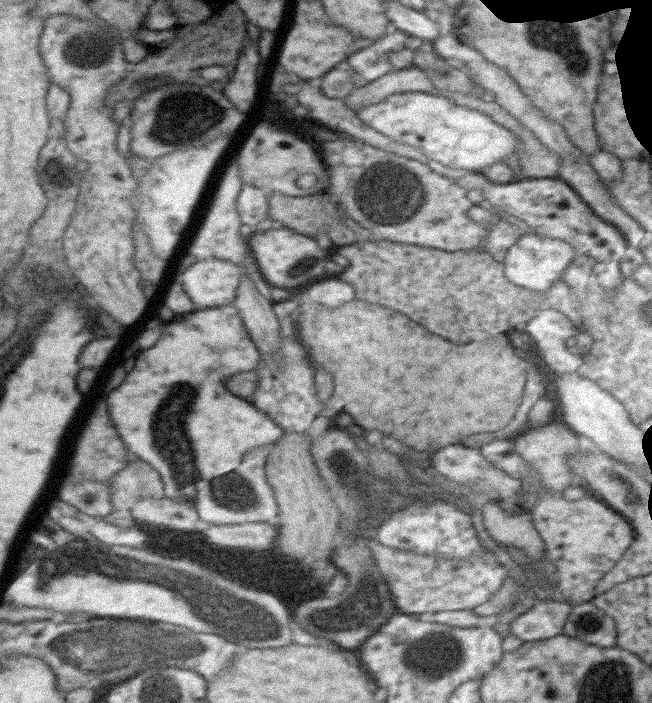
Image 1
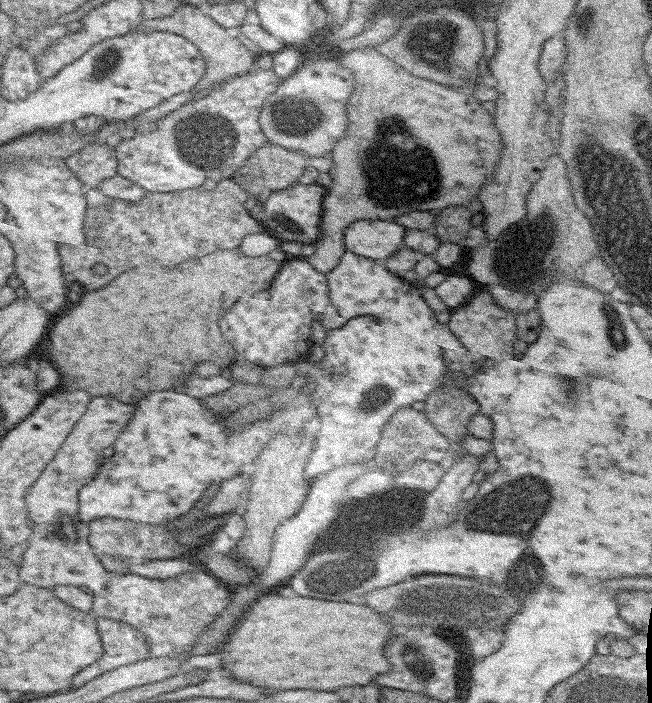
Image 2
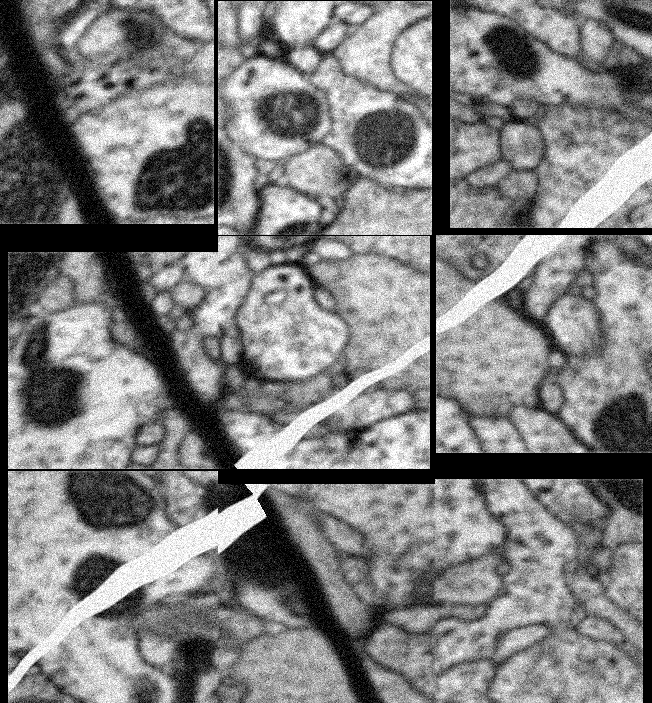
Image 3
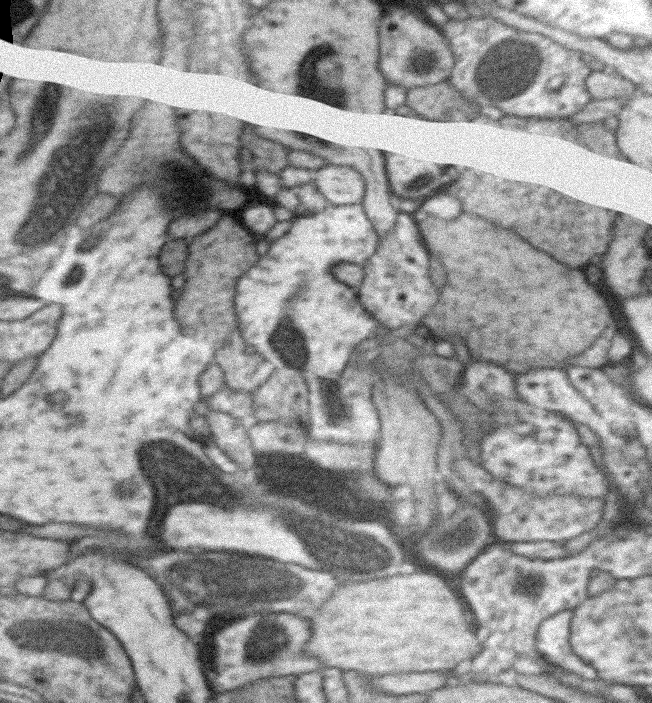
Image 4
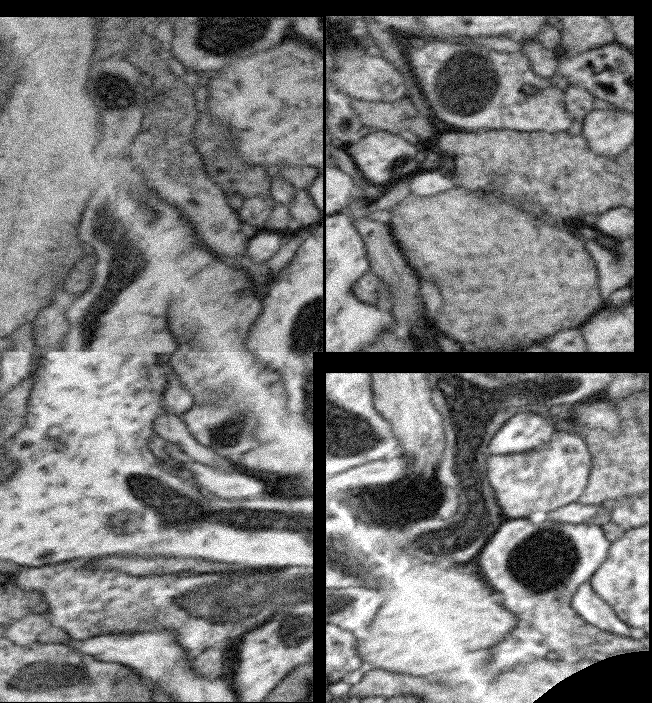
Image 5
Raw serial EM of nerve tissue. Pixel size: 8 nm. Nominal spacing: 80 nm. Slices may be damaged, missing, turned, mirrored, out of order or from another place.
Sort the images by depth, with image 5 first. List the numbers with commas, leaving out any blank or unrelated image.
5, 1, 4, 2, 3

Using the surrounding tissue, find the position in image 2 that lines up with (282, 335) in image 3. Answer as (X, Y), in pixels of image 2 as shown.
(277, 320)

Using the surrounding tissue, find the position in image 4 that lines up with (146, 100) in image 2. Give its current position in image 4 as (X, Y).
(562, 23)

